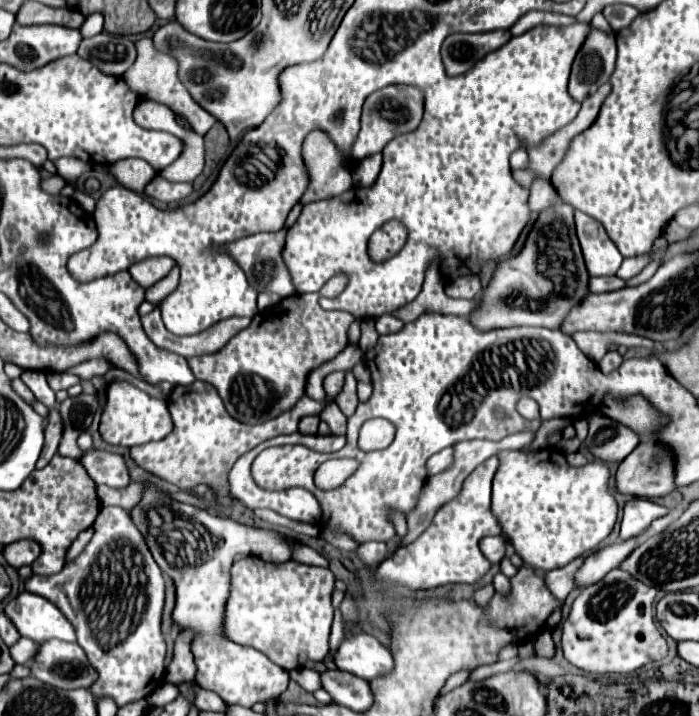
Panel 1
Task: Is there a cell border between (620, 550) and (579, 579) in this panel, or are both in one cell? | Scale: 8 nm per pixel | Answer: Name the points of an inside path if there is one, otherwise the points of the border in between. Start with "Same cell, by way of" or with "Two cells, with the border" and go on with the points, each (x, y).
Same cell, by way of (599, 564)

